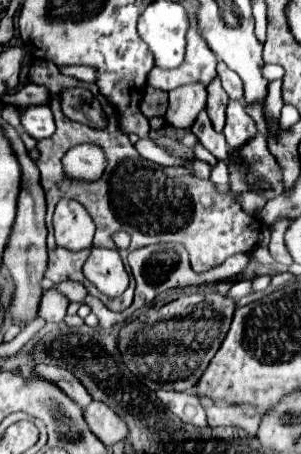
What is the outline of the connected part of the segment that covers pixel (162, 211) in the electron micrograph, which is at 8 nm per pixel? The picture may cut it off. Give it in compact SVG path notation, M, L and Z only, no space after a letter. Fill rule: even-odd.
M36 59L32 69L30 69L30 81L44 85L50 89L52 93L52 103L50 109L54 113L56 119L56 133L48 139L38 141L38 151L40 151L40 159L38 159L38 169L42 175L42 187L48 199L48 253L50 253L50 263L48 263L48 271L46 277L52 283L60 283L66 279L72 281L80 281L86 285L88 294L98 297L108 309L112 311L124 311L132 305L135 293L136 282L130 278L130 285L124 291L122 297L109 299L107 296L98 291L98 289L87 282L82 273L82 265L90 255L90 249L82 249L82 251L70 251L66 247L56 245L54 235L52 235L52 213L54 207L58 203L58 199L76 199L84 205L84 209L92 215L92 221L96 225L96 235L92 241L92 247L106 247L106 249L114 249L112 243L112 235L116 231L126 231L132 237L132 243L127 251L120 251L120 257L124 261L126 252L130 253L142 245L150 245L150 243L160 243L160 241L174 241L186 247L188 255L190 255L190 265L196 273L204 273L212 267L222 265L230 255L236 253L248 253L258 245L258 233L262 229L262 223L254 217L248 215L246 211L242 211L240 203L236 201L234 195L230 193L218 193L214 183L210 179L198 179L194 175L192 169L188 167L162 167L156 165L148 159L142 159L138 155L138 151L134 149L134 145L128 141L128 137L120 131L118 123L116 123L116 113L112 111L112 107L108 107L104 103L104 97L100 95L96 83L84 83L84 81L76 81L72 77L64 77L60 75L58 67L52 61L40 61ZM68 87L84 87L90 89L96 99L100 101L108 125L106 129L98 131L80 123L70 121L62 109L60 109L60 93ZM78 143L94 143L98 147L104 149L106 159L108 159L108 167L102 175L100 181L78 181L78 179L70 179L64 175L62 169L62 157L66 155L66 151L72 145Z

